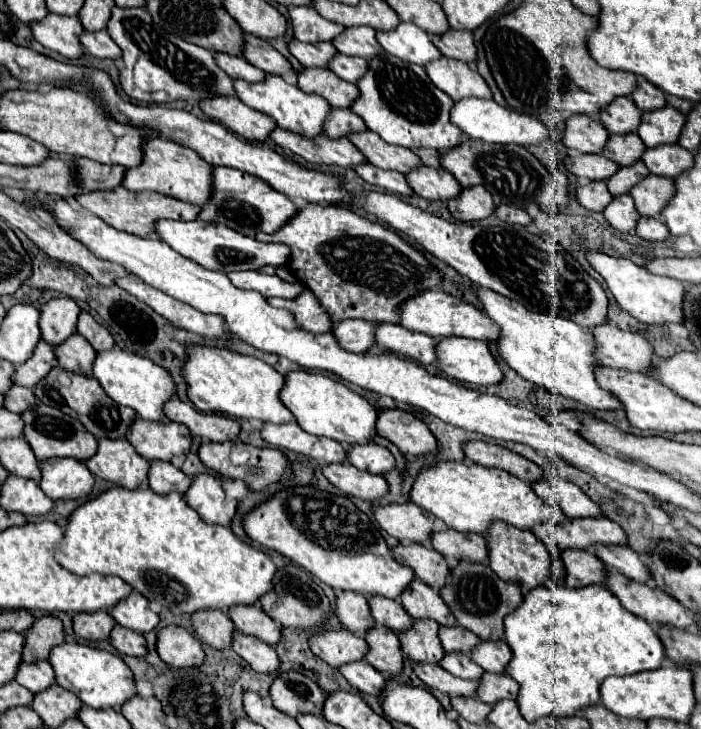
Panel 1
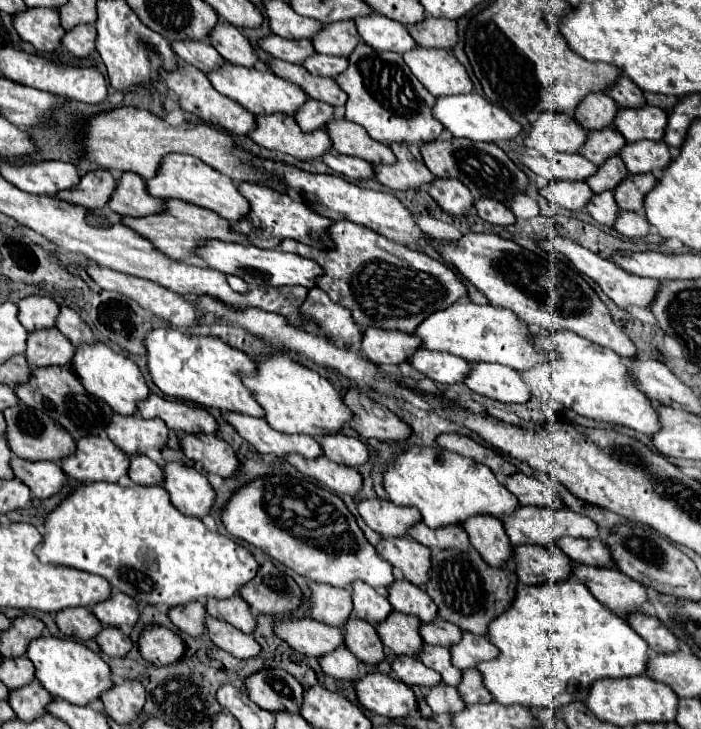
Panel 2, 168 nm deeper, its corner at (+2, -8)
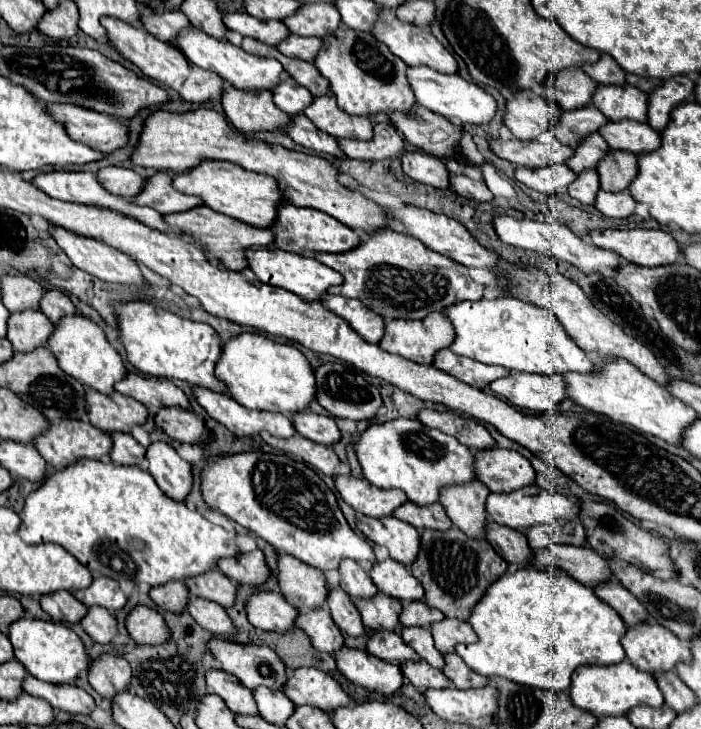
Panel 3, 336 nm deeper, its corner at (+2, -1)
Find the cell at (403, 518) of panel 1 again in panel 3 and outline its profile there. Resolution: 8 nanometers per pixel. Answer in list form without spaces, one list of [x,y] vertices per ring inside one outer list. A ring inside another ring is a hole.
[[[336,474],[334,482],[342,500],[348,506],[372,518],[390,516],[398,506],[402,506],[402,502],[408,500],[402,490],[382,490],[352,474]]]

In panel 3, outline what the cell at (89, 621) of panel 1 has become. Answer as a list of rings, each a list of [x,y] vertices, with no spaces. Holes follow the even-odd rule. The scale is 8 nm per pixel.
[[[60,590],[58,594],[50,594],[48,598],[40,598],[40,606],[56,622],[76,624],[86,614],[86,606],[64,590]]]

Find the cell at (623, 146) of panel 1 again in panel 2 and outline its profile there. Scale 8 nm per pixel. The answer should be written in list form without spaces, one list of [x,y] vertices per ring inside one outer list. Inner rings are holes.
[[[600,129],[600,131],[592,131],[588,135],[586,145],[580,149],[580,153],[584,157],[588,157],[594,165],[604,165],[606,159],[620,155],[620,151],[624,149],[626,139],[616,131],[616,129]]]

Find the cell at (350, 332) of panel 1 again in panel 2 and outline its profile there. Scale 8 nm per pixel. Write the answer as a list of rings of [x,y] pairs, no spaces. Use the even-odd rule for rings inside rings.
[[[368,327],[362,335],[362,353],[380,365],[398,365],[406,361],[406,357],[420,345],[422,343],[418,343],[416,335],[386,331],[378,327]]]

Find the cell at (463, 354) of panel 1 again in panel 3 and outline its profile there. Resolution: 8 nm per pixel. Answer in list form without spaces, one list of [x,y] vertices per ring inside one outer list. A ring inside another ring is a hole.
[[[510,372],[508,378],[494,380],[490,388],[500,398],[530,412],[550,412],[568,398],[564,376]]]

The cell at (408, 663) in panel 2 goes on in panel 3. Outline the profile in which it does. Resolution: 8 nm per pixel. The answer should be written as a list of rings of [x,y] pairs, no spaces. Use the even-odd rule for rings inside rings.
[[[374,632],[366,640],[366,648],[370,654],[378,656],[386,662],[406,662],[406,660],[420,660],[410,646],[406,646],[398,632]]]

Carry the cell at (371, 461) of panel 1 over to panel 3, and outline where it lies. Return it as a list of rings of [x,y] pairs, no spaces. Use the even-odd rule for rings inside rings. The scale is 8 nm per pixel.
[[[302,410],[302,414],[294,414],[292,422],[294,422],[294,428],[298,430],[298,434],[302,434],[304,438],[314,440],[318,444],[332,446],[334,442],[338,442],[342,438],[336,422],[330,416]]]

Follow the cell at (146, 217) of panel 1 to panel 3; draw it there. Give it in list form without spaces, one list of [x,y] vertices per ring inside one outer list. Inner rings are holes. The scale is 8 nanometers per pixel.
[[[198,206],[198,208],[188,210],[188,212],[168,214],[168,216],[164,216],[164,220],[170,226],[182,228],[190,238],[196,238],[198,242],[204,242],[206,244],[206,254],[210,254],[210,258],[220,260],[222,266],[226,266],[230,270],[236,270],[236,272],[246,270],[246,254],[244,254],[246,248],[258,248],[258,246],[272,246],[274,244],[274,234],[270,234],[270,228],[266,230],[266,228],[248,226],[240,220],[234,220],[234,218],[226,216],[226,214],[214,212],[208,206]]]

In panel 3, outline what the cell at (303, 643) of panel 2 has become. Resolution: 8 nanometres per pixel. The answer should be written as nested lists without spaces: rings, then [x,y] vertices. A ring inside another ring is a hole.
[[[258,590],[248,596],[244,608],[254,628],[270,632],[288,632],[296,626],[298,610],[290,606],[278,592]]]

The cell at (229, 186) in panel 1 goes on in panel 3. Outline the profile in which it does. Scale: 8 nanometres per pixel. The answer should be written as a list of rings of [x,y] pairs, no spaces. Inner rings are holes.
[[[282,204],[278,208],[278,218],[272,226],[274,234],[276,234],[276,242],[274,246],[278,250],[286,250],[286,252],[294,252],[294,254],[310,254],[310,258],[316,252],[346,252],[346,250],[354,250],[354,246],[358,246],[362,242],[360,234],[354,232],[352,228],[344,226],[342,222],[334,220],[332,216],[320,212],[320,210],[310,210],[310,208],[298,208],[292,204]]]

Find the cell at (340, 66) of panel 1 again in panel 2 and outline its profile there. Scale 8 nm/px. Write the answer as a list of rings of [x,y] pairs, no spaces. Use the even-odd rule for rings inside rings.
[[[314,53],[312,57],[306,59],[304,67],[314,73],[314,75],[324,75],[324,77],[338,77],[340,73],[346,71],[348,67],[348,61],[342,59],[342,57],[330,57],[330,55],[320,55],[320,53]]]

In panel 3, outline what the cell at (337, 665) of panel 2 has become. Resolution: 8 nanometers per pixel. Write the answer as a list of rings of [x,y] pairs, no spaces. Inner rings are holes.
[[[320,608],[320,610],[298,610],[296,626],[306,630],[314,648],[320,652],[332,654],[338,648],[342,648],[342,644],[344,644],[344,638],[340,634],[338,626],[334,626],[332,616],[324,608]]]

